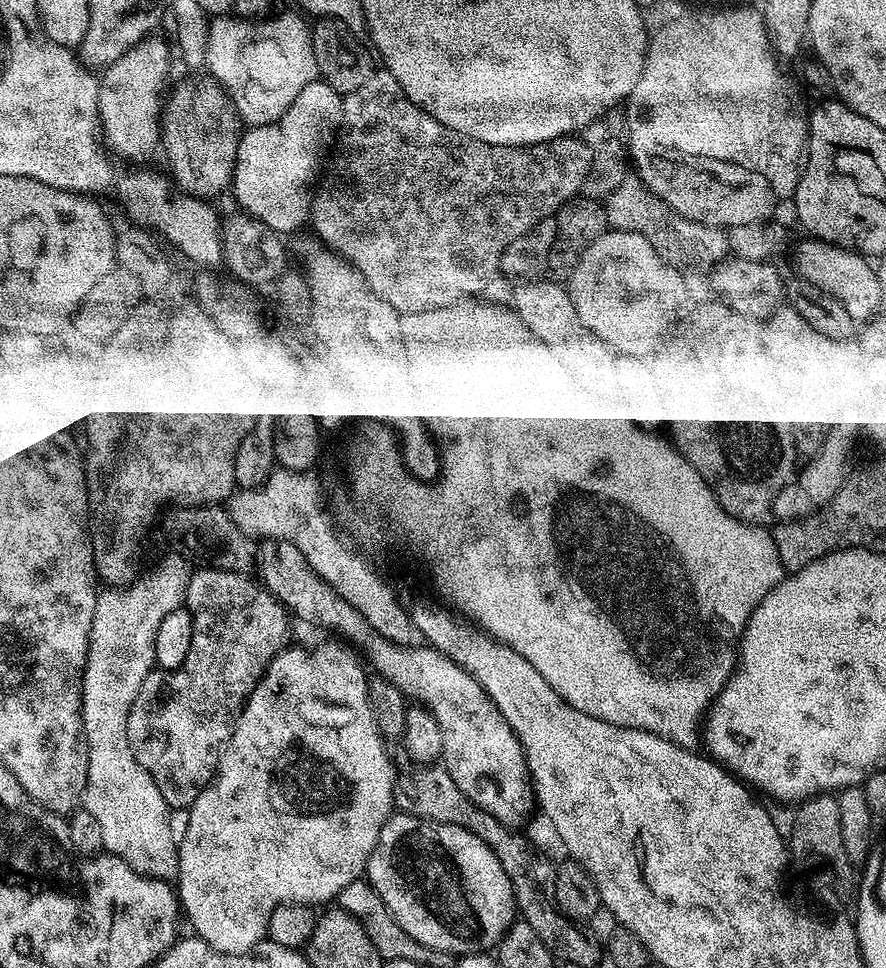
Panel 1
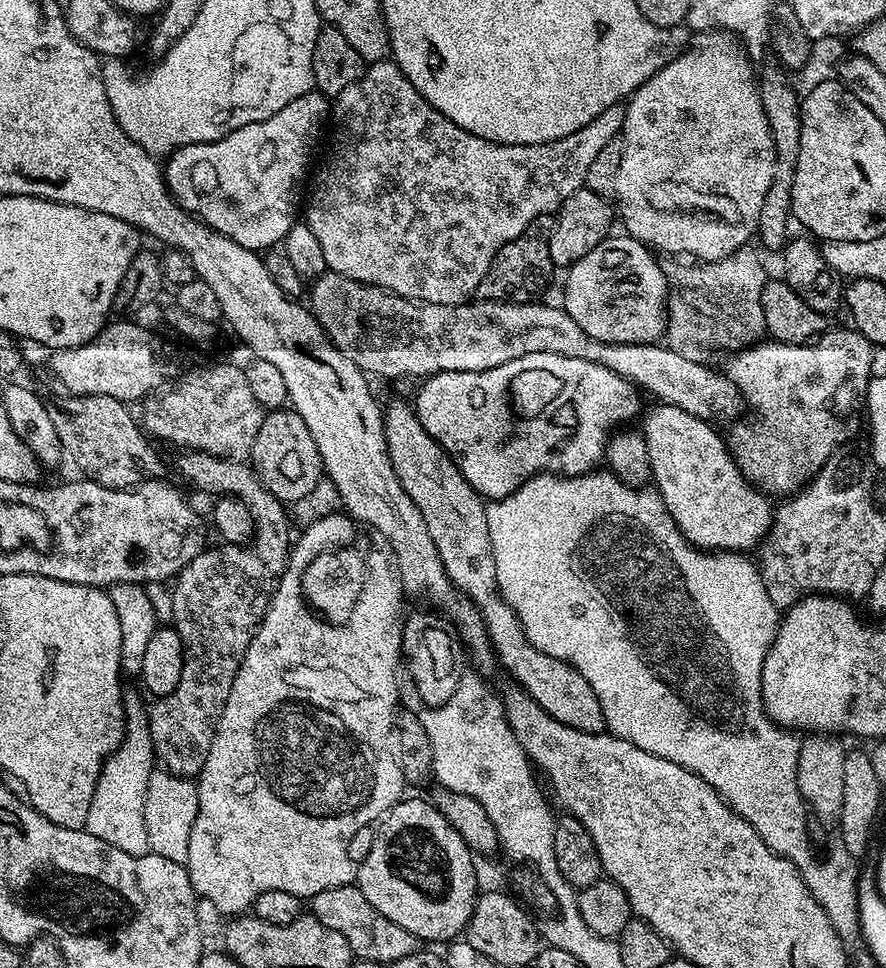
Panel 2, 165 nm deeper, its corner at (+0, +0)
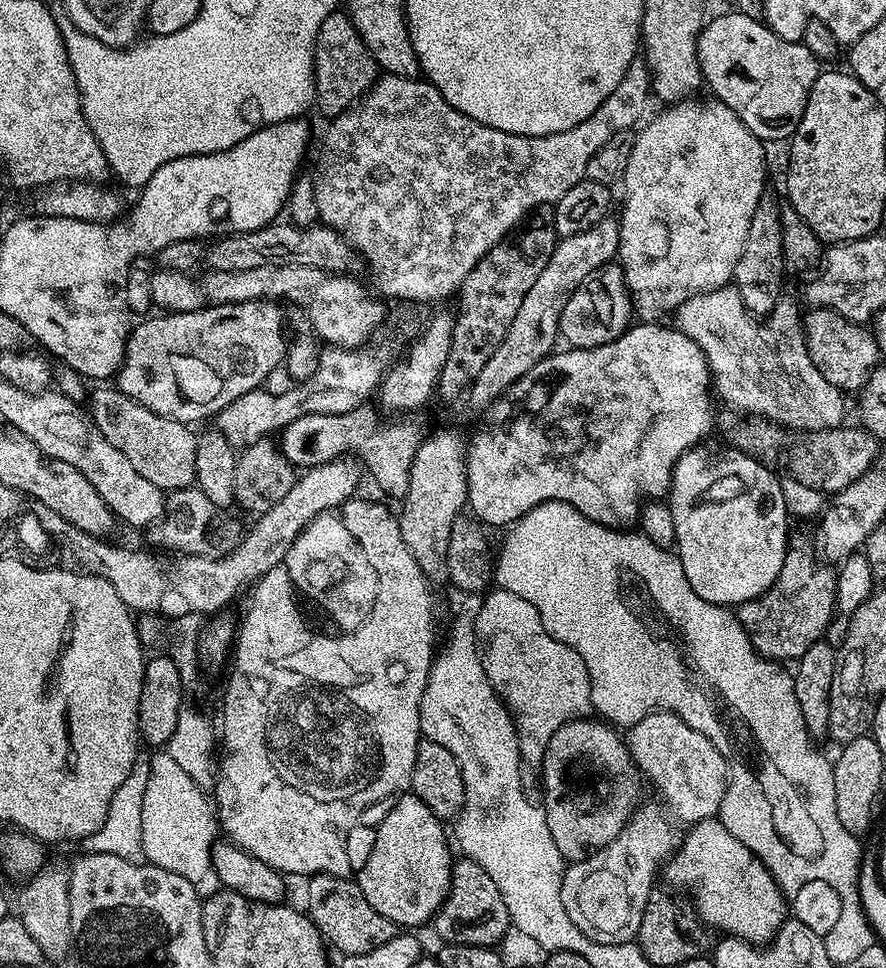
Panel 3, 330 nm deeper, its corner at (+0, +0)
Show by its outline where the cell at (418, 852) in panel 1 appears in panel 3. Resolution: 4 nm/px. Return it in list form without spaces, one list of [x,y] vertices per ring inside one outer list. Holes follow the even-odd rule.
[[[400,794],[395,797],[392,809],[384,816],[384,821],[380,824],[380,829],[376,832],[376,841],[372,844],[372,849],[368,852],[368,857],[364,860],[364,865],[359,865],[358,868],[358,883],[362,894],[366,898],[366,902],[370,902],[370,906],[374,906],[374,910],[378,910],[378,914],[382,914],[386,918],[390,918],[397,926],[404,926],[404,924],[424,924],[433,919],[436,913],[439,912],[440,907],[443,906],[444,900],[448,897],[448,887],[452,881],[452,866],[454,863],[454,856],[448,853],[448,840],[444,837],[444,828],[441,817],[435,816],[430,810],[430,806],[426,806],[426,802],[422,802],[418,797],[411,794]]]

